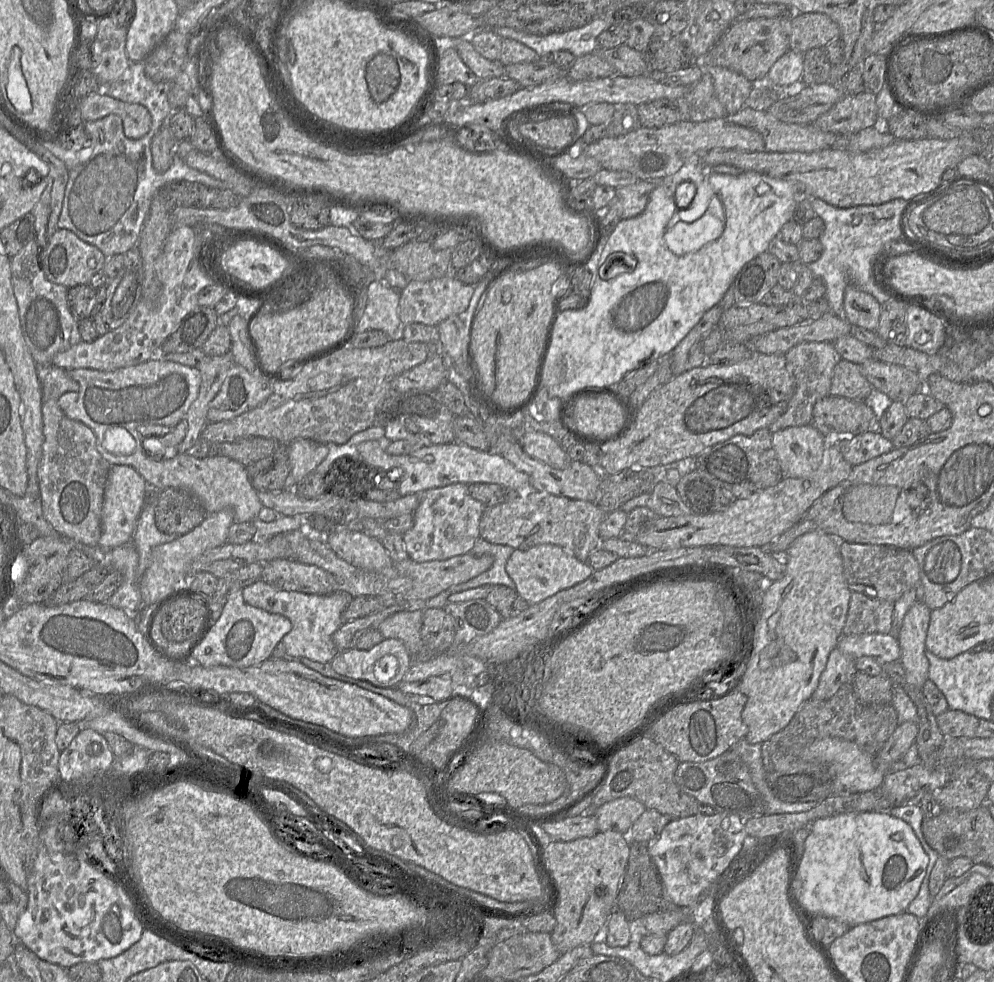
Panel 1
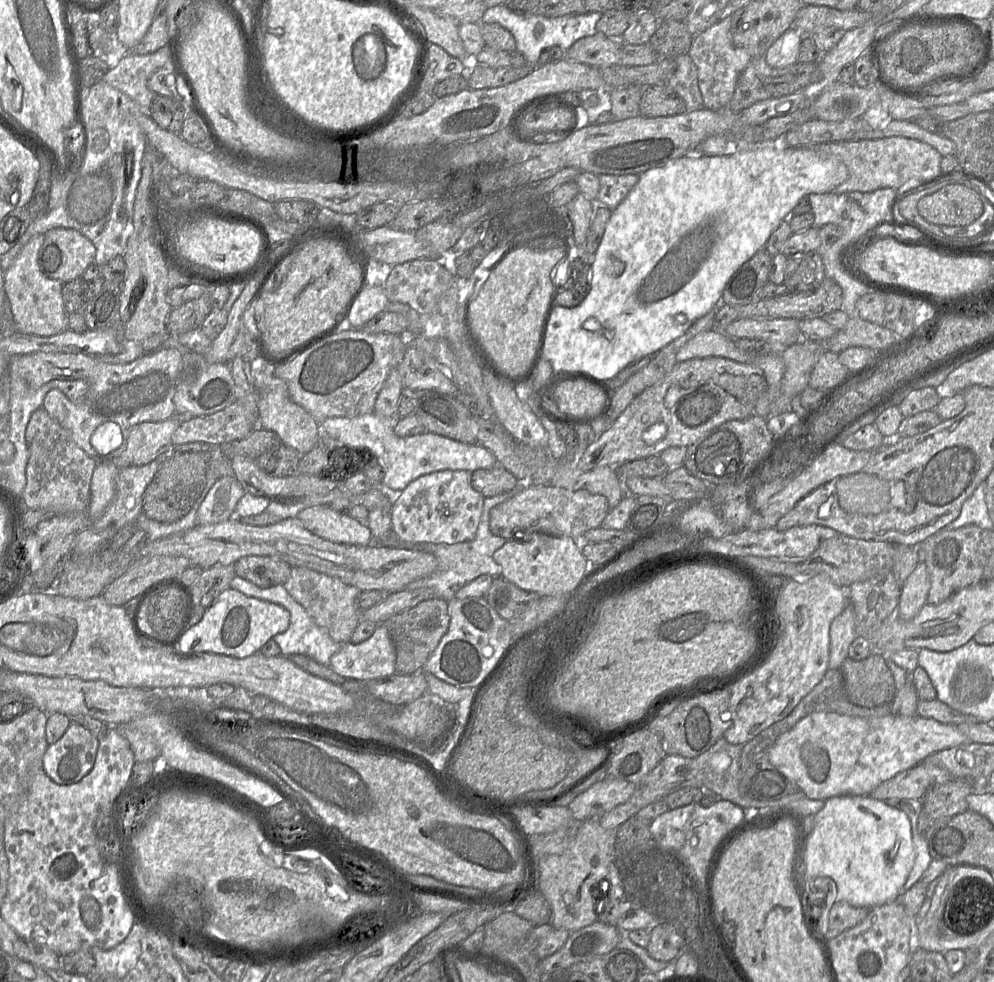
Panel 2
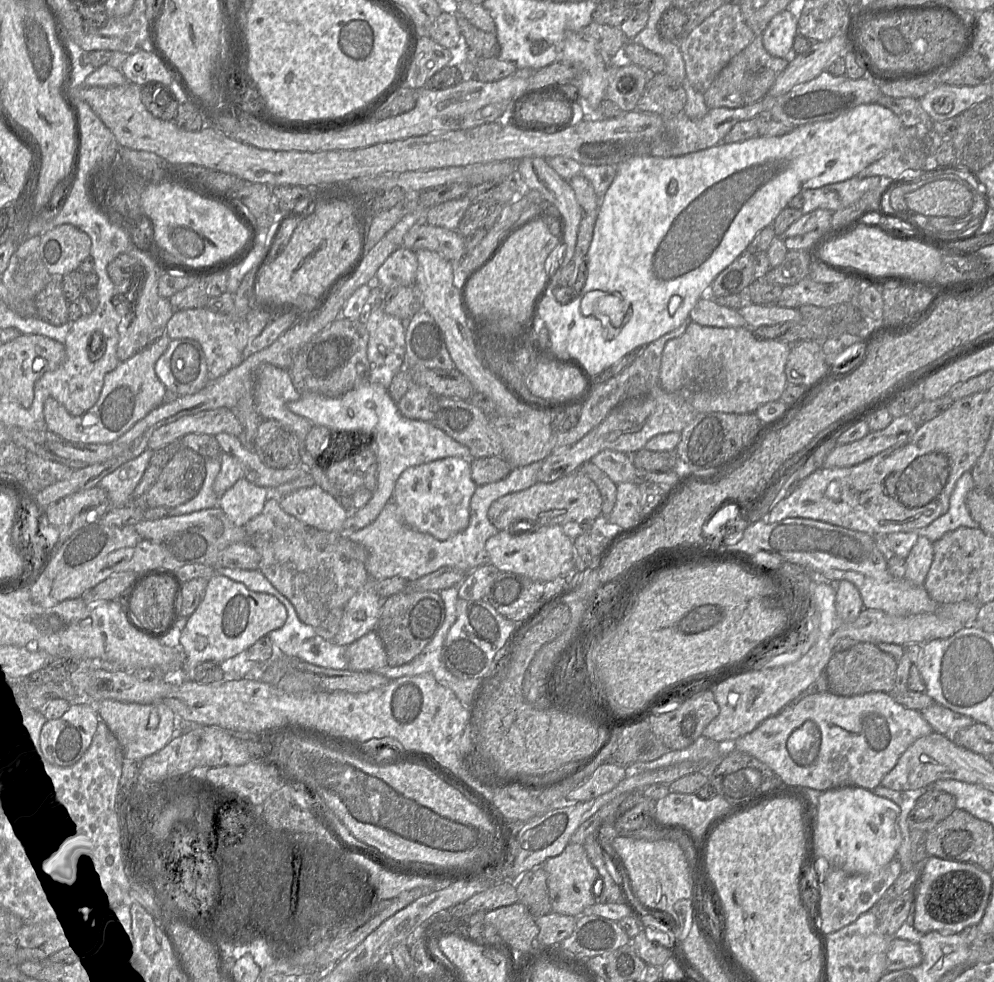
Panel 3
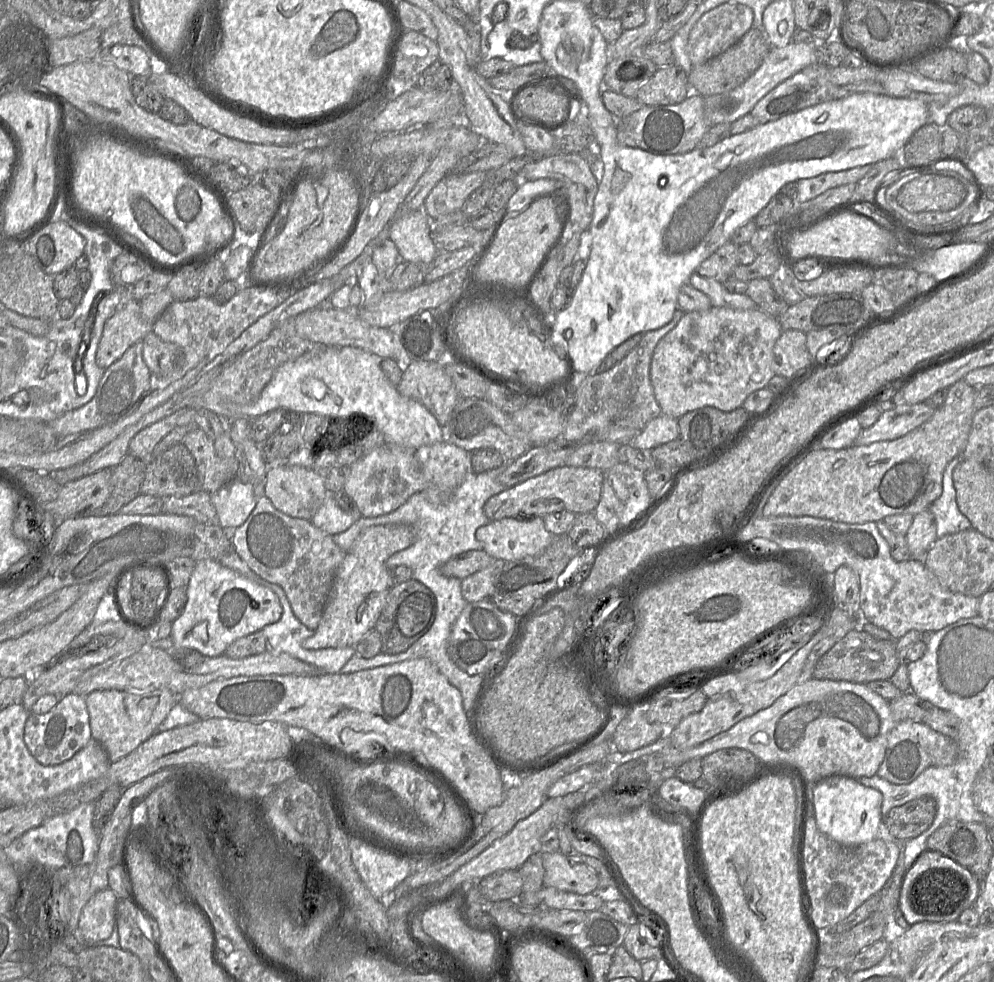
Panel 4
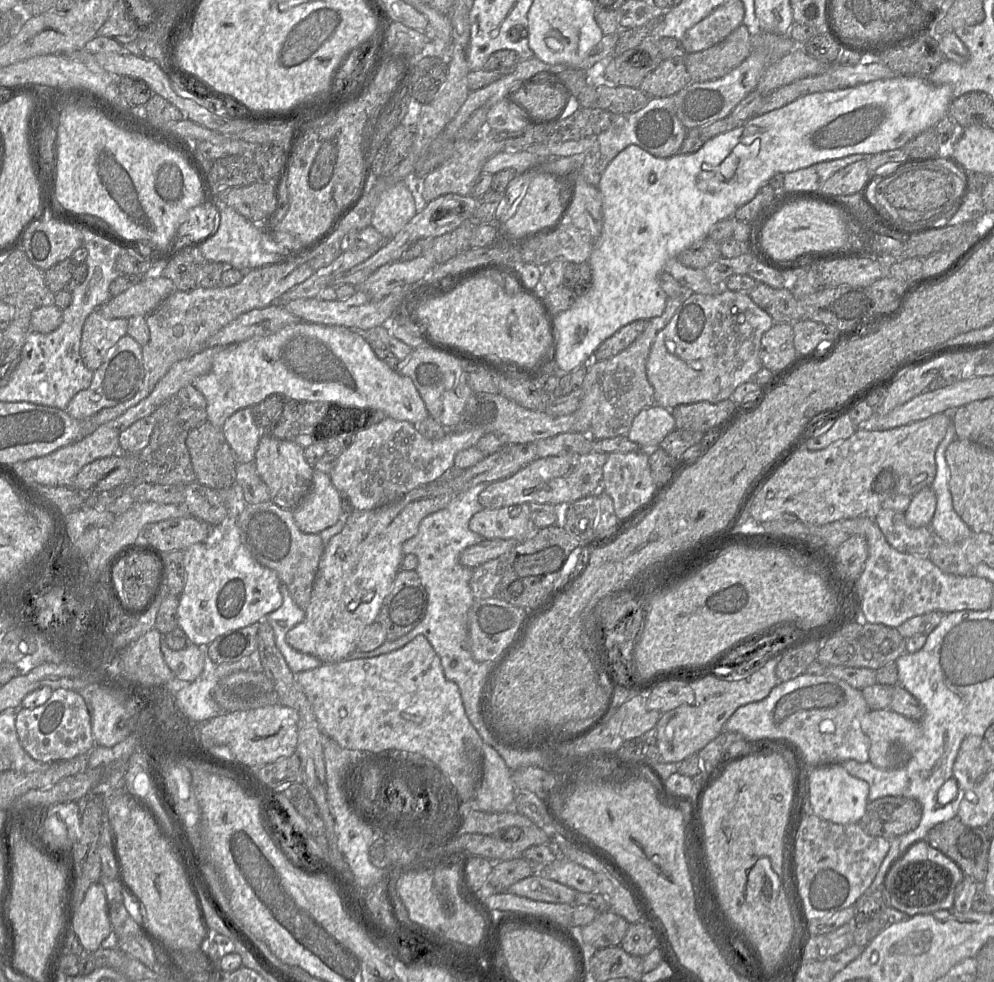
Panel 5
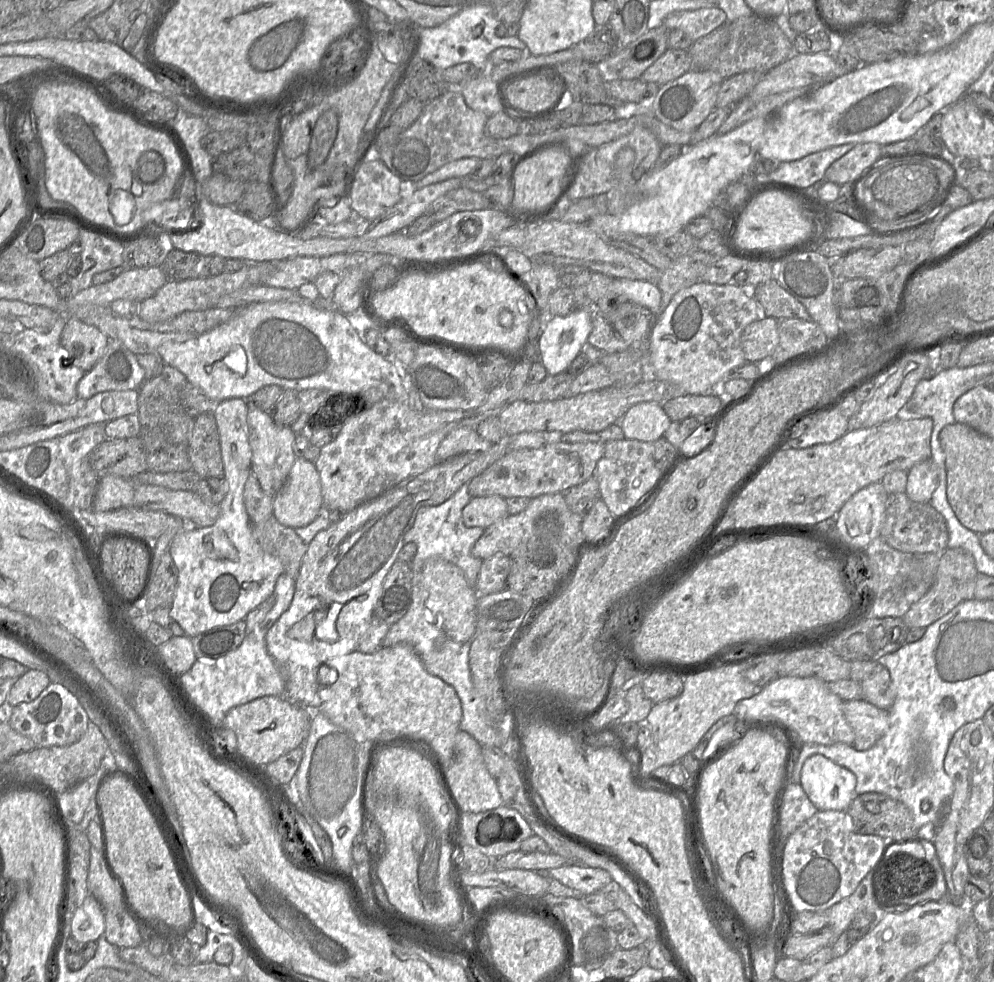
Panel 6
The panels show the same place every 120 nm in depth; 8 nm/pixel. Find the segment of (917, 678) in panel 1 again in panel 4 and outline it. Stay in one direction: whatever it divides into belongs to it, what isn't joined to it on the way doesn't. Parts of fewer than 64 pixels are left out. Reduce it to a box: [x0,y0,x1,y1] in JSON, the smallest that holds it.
[906,510,936,558]

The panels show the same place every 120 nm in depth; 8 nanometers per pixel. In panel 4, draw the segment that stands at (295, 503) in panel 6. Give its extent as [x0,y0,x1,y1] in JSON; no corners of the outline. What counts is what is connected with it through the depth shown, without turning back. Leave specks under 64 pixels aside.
[310,491,360,535]

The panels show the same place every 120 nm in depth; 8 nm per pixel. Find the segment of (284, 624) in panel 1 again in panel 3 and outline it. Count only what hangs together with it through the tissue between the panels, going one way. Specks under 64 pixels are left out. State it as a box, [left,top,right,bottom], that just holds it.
[163,574,287,681]

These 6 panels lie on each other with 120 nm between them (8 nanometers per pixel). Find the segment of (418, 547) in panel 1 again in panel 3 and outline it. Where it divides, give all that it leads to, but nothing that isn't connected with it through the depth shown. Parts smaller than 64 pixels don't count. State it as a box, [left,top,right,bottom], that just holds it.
[392,457,477,540]

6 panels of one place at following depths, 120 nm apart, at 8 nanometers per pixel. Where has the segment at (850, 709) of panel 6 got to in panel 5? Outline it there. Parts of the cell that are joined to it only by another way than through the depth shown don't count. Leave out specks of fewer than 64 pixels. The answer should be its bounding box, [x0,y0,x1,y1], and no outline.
[862,709,923,770]

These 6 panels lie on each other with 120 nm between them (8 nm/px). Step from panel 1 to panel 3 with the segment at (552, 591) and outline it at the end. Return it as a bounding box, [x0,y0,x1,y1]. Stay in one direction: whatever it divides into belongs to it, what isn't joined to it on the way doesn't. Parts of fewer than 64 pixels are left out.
[485,525,579,589]

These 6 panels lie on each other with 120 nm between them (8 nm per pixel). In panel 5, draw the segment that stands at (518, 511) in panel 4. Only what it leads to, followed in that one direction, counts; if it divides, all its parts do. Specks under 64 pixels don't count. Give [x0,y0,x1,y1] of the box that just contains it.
[479,451,607,509]

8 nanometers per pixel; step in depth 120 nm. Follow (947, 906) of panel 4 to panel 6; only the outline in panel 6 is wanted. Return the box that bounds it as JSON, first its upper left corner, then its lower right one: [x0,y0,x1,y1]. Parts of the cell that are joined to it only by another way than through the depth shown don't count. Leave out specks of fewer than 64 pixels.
[872,841,947,907]

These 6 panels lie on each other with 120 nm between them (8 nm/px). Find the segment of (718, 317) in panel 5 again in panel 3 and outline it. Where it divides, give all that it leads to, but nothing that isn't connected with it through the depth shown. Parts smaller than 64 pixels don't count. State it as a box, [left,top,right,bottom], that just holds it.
[659,321,791,413]

